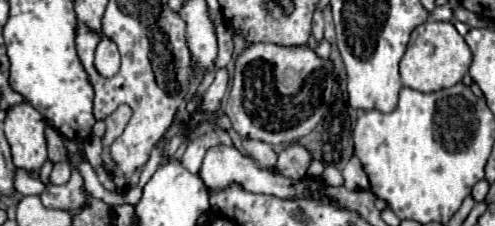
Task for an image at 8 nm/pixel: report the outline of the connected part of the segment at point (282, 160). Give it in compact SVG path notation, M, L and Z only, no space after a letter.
M292 144L278 154L276 172L280 172L282 176L288 176L292 180L302 180L302 178L306 178L310 162L312 162L310 152L300 144Z

